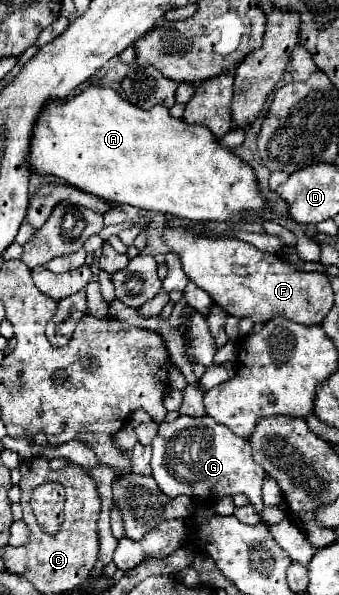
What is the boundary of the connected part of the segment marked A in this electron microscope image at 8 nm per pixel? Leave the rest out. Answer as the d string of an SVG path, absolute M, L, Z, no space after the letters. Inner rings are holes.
M90 86L64 102L48 102L34 126L30 144L30 168L38 174L54 174L60 180L88 194L116 204L130 204L142 210L172 214L190 222L226 222L244 210L264 210L268 198L262 194L256 172L232 150L220 146L202 124L188 124L170 116L166 106L142 110L124 100L112 88Z

